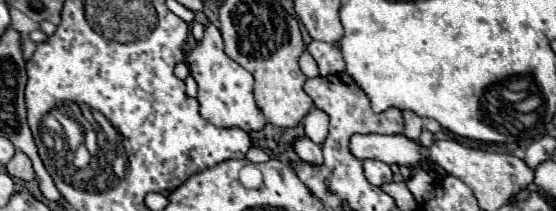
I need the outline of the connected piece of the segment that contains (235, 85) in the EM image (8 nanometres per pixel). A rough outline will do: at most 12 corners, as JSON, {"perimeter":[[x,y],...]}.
{"perimeter":[[214,25],[188,55],[200,115],[258,131],[252,73],[236,65]]}

